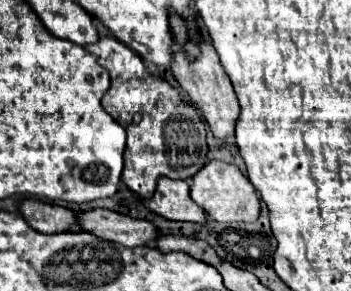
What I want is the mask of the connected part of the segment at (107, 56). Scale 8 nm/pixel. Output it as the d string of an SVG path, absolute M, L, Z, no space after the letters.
M100 38L98 44L86 46L100 66L110 72L110 90L102 98L106 112L126 130L122 182L138 198L152 198L158 178L190 180L208 162L206 122L200 110L184 100L162 76L146 70L142 58L126 44L114 38Z

